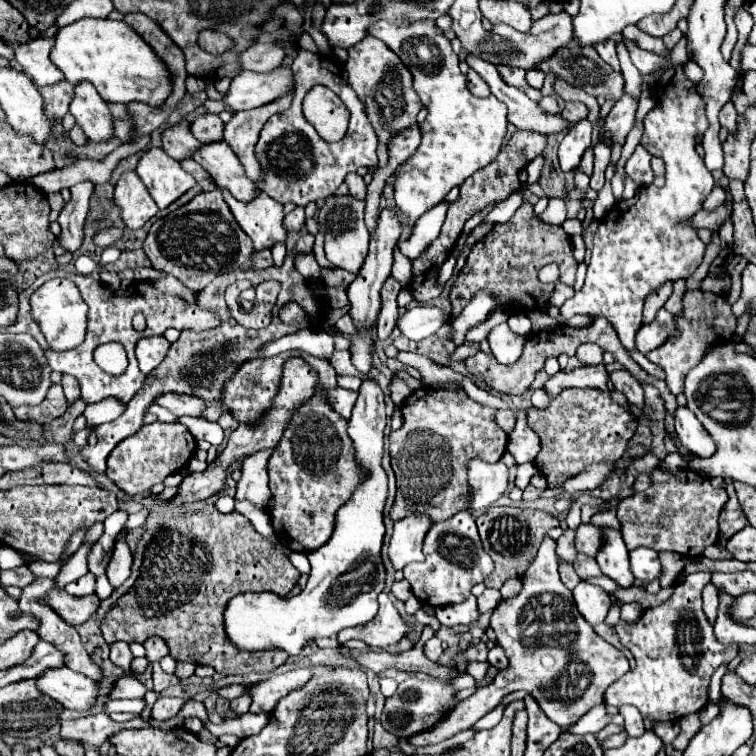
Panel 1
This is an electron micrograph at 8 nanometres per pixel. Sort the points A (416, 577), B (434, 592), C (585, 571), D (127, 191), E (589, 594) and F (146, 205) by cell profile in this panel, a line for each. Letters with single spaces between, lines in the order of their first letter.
A B
C
D F
E

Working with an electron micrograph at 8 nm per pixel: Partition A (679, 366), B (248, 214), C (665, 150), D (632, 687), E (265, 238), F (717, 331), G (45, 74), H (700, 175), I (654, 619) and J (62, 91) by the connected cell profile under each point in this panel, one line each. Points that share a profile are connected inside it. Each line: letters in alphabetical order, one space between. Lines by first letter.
A F
B E
C H
D I
G
J

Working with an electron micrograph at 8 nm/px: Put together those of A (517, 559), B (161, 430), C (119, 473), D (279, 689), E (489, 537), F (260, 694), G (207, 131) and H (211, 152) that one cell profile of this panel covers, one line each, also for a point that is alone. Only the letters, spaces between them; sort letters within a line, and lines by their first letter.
A E
B C
D F
G
H

